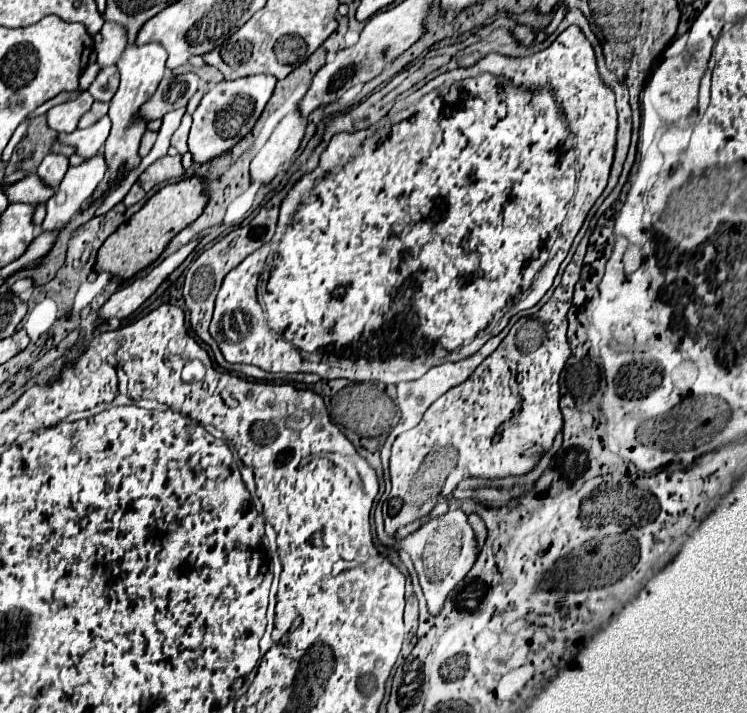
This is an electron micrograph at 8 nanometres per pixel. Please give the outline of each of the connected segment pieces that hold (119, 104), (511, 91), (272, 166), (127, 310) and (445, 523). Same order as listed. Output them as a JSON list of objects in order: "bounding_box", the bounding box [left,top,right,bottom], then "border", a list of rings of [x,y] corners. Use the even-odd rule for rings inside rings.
[{"bounding_box":[104,42,166,180],"border":[[[150,42],[150,44],[142,44],[142,46],[130,44],[130,46],[126,46],[126,50],[122,52],[122,56],[116,62],[122,80],[120,80],[118,92],[114,94],[114,98],[110,102],[108,116],[112,118],[112,130],[106,140],[106,150],[104,150],[110,180],[116,178],[116,170],[120,168],[122,162],[126,162],[126,174],[134,166],[140,164],[138,146],[140,146],[142,134],[146,132],[146,122],[136,120],[134,114],[136,114],[138,106],[142,106],[156,92],[156,84],[160,84],[160,78],[164,74],[164,62],[166,62],[166,50],[158,42]]]},{"bounding_box":[210,26,618,384],"border":[[[568,26],[568,28],[566,28],[566,30],[564,30],[564,32],[562,32],[562,34],[560,34],[560,36],[558,36],[558,38],[556,38],[556,40],[554,40],[554,42],[552,42],[552,44],[550,44],[550,46],[548,46],[548,48],[546,48],[546,50],[540,50],[540,52],[536,52],[536,54],[532,54],[532,56],[520,56],[520,58],[508,58],[508,56],[502,56],[502,54],[488,54],[488,56],[484,56],[484,58],[482,58],[482,60],[478,60],[478,62],[476,62],[476,64],[474,64],[474,66],[470,66],[470,68],[456,68],[456,70],[450,70],[450,72],[444,72],[444,74],[440,74],[440,76],[436,76],[436,78],[434,78],[434,80],[430,80],[430,82],[428,82],[428,84],[424,84],[424,86],[422,86],[422,88],[420,88],[420,90],[418,90],[418,92],[414,92],[414,94],[412,94],[412,96],[408,96],[408,98],[406,98],[406,100],[402,100],[402,102],[396,102],[396,104],[394,104],[394,106],[392,106],[392,110],[390,110],[390,112],[388,112],[388,114],[386,114],[386,116],[384,116],[384,118],[382,118],[382,120],[380,120],[380,122],[376,122],[376,124],[374,124],[374,126],[370,126],[370,128],[366,128],[366,130],[358,130],[358,132],[352,132],[352,134],[350,134],[350,132],[340,132],[340,134],[334,134],[334,136],[332,136],[332,140],[330,140],[330,144],[328,144],[328,146],[326,146],[326,150],[324,150],[324,152],[322,152],[322,156],[320,156],[320,164],[318,164],[318,168],[316,168],[316,170],[314,170],[314,172],[308,172],[308,174],[306,174],[306,176],[308,176],[308,178],[314,178],[314,188],[312,188],[312,190],[310,190],[310,192],[306,192],[306,194],[304,194],[304,196],[302,196],[302,202],[300,202],[300,206],[298,206],[298,210],[296,210],[296,214],[294,214],[294,218],[292,218],[292,220],[290,220],[290,224],[288,224],[288,226],[286,226],[286,232],[284,232],[284,236],[282,236],[282,240],[280,240],[280,244],[278,244],[278,258],[274,258],[274,264],[272,264],[272,266],[268,266],[268,270],[266,270],[266,274],[264,274],[264,276],[266,276],[266,278],[264,278],[264,282],[260,282],[260,276],[262,276],[262,272],[264,272],[264,266],[266,266],[266,260],[268,260],[268,256],[270,256],[270,246],[262,246],[262,248],[258,248],[258,250],[256,250],[256,252],[252,252],[252,254],[250,254],[250,256],[246,256],[246,258],[244,258],[244,260],[242,260],[242,262],[240,262],[240,266],[236,266],[236,268],[234,268],[234,270],[232,270],[232,272],[228,272],[228,274],[226,274],[226,278],[224,278],[224,280],[222,280],[222,286],[220,286],[220,292],[218,292],[218,296],[216,296],[216,308],[214,308],[214,318],[212,318],[212,322],[210,322],[210,336],[212,336],[212,338],[214,338],[214,340],[216,340],[216,344],[218,344],[218,348],[220,348],[220,352],[222,352],[222,356],[224,356],[224,358],[226,358],[226,360],[228,360],[228,362],[232,362],[232,364],[236,364],[236,362],[238,362],[238,364],[252,364],[252,366],[258,366],[258,368],[262,368],[262,370],[266,370],[266,372],[312,372],[312,374],[318,374],[318,376],[324,376],[324,378],[348,378],[348,380],[356,380],[356,382],[362,382],[362,380],[378,380],[378,382],[386,382],[386,384],[398,384],[398,382],[410,382],[410,380],[418,380],[418,378],[420,378],[420,376],[422,376],[422,374],[424,374],[424,372],[426,372],[426,370],[428,370],[428,368],[432,368],[432,366],[436,366],[436,364],[444,364],[444,362],[458,362],[458,360],[462,360],[462,358],[468,358],[468,356],[470,356],[470,354],[476,354],[476,352],[478,352],[478,350],[480,350],[480,348],[482,348],[482,346],[484,346],[484,344],[486,344],[486,340],[488,340],[488,338],[490,338],[490,336],[492,336],[492,337],[493,337],[493,336],[495,336],[495,335],[497,335],[497,334],[499,334],[499,333],[500,333],[500,332],[501,332],[501,331],[502,331],[502,330],[503,330],[503,329],[504,329],[504,328],[505,328],[505,327],[506,327],[506,326],[507,326],[507,324],[508,324],[508,322],[509,322],[509,320],[510,320],[510,318],[511,318],[511,317],[512,317],[512,316],[514,316],[514,315],[515,315],[515,314],[517,314],[517,313],[519,313],[519,312],[520,312],[520,311],[523,311],[523,310],[526,310],[526,309],[529,309],[529,308],[532,308],[532,306],[534,306],[534,304],[536,304],[536,302],[538,302],[538,300],[540,300],[540,298],[542,298],[542,296],[544,296],[544,294],[546,294],[546,292],[548,292],[548,290],[549,290],[549,288],[550,288],[550,286],[552,286],[552,282],[554,282],[554,278],[556,278],[556,274],[558,274],[558,268],[560,268],[560,264],[562,264],[562,260],[564,260],[564,258],[566,258],[566,254],[568,254],[568,248],[570,248],[570,244],[572,244],[572,240],[574,240],[574,236],[576,236],[576,234],[578,234],[578,230],[580,230],[580,226],[582,226],[582,222],[584,222],[584,218],[586,218],[586,214],[588,214],[588,210],[590,210],[590,208],[592,208],[592,206],[594,206],[594,202],[596,202],[596,200],[598,200],[598,198],[600,198],[600,194],[602,194],[602,192],[604,192],[604,188],[606,188],[606,184],[608,184],[608,176],[610,176],[610,166],[612,166],[612,160],[614,160],[614,148],[616,148],[616,128],[618,128],[618,122],[616,122],[616,106],[614,106],[614,92],[612,92],[612,88],[610,88],[610,86],[606,86],[606,84],[604,84],[604,80],[602,80],[602,78],[600,78],[600,74],[598,74],[598,66],[596,66],[596,56],[594,56],[594,48],[592,48],[592,44],[590,44],[590,42],[588,42],[588,38],[586,38],[586,36],[584,36],[584,34],[582,34],[582,30],[580,30],[580,28],[578,28],[578,26]],[[504,74],[516,74],[516,78],[512,78],[512,80],[508,80],[508,78],[506,78],[506,76],[504,76]],[[550,228],[552,228],[552,234],[556,234],[556,238],[552,238],[552,258],[550,258],[550,248],[542,248],[542,240],[544,240],[544,238],[546,238],[546,236],[550,236]],[[258,282],[260,282],[260,284],[262,284],[262,298],[264,298],[264,306],[260,306],[260,304],[254,304],[254,296],[256,296],[256,288],[258,288]]]},{"bounding_box":[250,106,308,184],"border":[[[296,106],[280,120],[268,142],[260,148],[250,164],[250,174],[254,182],[266,184],[278,174],[284,162],[292,158],[292,154],[298,150],[306,132],[306,124],[308,122],[300,114],[300,106]]]},{"bounding_box":[100,236,202,322],"border":[[[202,236],[198,240],[192,240],[190,244],[182,246],[180,250],[172,252],[168,258],[164,258],[158,266],[154,266],[146,276],[136,278],[132,284],[116,290],[110,300],[100,308],[102,322],[118,322],[126,316],[130,316],[144,300],[148,300],[156,288],[188,258],[188,254],[200,244]]]},{"bounding_box":[400,510,478,614],"border":[[[450,510],[444,516],[430,518],[414,534],[404,536],[400,540],[400,546],[410,554],[412,562],[416,566],[420,586],[424,590],[424,596],[428,600],[428,610],[432,614],[440,612],[446,596],[468,574],[468,570],[472,568],[472,564],[476,562],[476,556],[478,556],[476,534],[474,534],[464,510]]]}]

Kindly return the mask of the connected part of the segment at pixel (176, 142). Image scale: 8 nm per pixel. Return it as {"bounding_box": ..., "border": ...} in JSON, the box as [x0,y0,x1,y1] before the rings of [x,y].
{"bounding_box":[172,114,192,154],"border":[[[184,114],[184,118],[182,118],[182,124],[178,126],[178,130],[172,134],[172,146],[180,152],[180,154],[184,154],[188,148],[186,148],[186,138],[188,138],[188,130],[190,130],[190,124],[192,124],[192,118],[190,118],[190,114]]]}

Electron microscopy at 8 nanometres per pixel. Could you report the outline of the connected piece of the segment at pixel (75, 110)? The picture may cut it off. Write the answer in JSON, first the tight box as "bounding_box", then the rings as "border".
{"bounding_box":[46,92,92,134],"border":[[[82,92],[78,98],[50,108],[46,114],[46,124],[58,134],[70,134],[76,130],[78,120],[84,116],[84,112],[90,110],[92,102],[92,96],[88,92]]]}

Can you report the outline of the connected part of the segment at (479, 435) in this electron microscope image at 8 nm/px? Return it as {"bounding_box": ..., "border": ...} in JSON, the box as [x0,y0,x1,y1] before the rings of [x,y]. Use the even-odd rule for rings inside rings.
{"bounding_box":[384,270,570,534],"border":[[[564,270],[562,284],[560,288],[554,290],[552,298],[532,318],[520,318],[510,328],[506,340],[502,340],[502,344],[472,372],[472,376],[466,382],[440,396],[430,406],[430,410],[424,414],[422,422],[416,428],[396,438],[390,458],[390,476],[392,476],[390,496],[402,500],[402,510],[396,516],[390,516],[388,512],[384,514],[388,534],[396,534],[400,526],[430,512],[436,504],[436,498],[446,499],[452,495],[452,490],[458,486],[462,478],[468,476],[504,478],[510,474],[526,474],[540,460],[540,456],[552,446],[556,424],[558,430],[562,426],[562,412],[558,408],[556,396],[558,396],[558,376],[570,352],[566,342],[568,308],[570,308],[568,270]],[[510,362],[516,362],[518,370],[522,370],[522,378],[516,378],[518,398],[522,400],[520,414],[510,424],[512,432],[506,430],[506,438],[504,438],[504,430],[502,430],[498,442],[492,444],[498,426],[504,420],[508,420],[512,416],[512,410],[516,410],[518,406],[518,400],[516,396],[510,394],[510,386],[508,386]]]}

